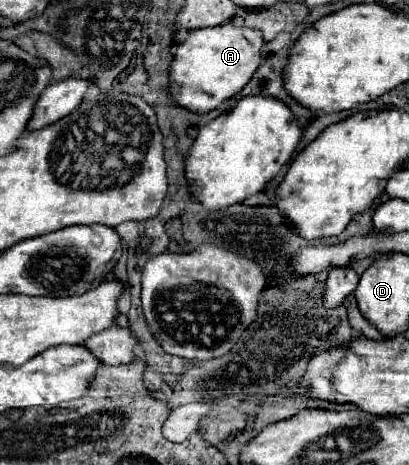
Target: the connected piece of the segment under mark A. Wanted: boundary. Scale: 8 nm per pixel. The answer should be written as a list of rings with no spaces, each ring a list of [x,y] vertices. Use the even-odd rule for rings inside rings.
[[[231,22],[189,32],[187,40],[177,46],[169,64],[169,86],[177,106],[205,114],[217,108],[227,98],[239,94],[261,64],[263,38],[257,30],[241,28]]]

